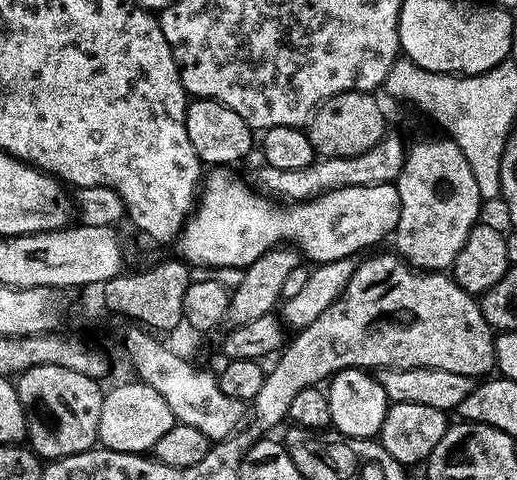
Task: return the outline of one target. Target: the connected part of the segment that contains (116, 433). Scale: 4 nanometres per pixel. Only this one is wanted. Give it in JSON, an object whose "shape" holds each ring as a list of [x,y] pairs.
{"shape":[[[141,381],[122,383],[105,392],[100,405],[100,429],[98,430],[98,443],[110,451],[132,453],[140,455],[153,452],[156,441],[168,433],[175,425],[172,409],[168,409],[168,401],[152,389],[152,385]]]}

